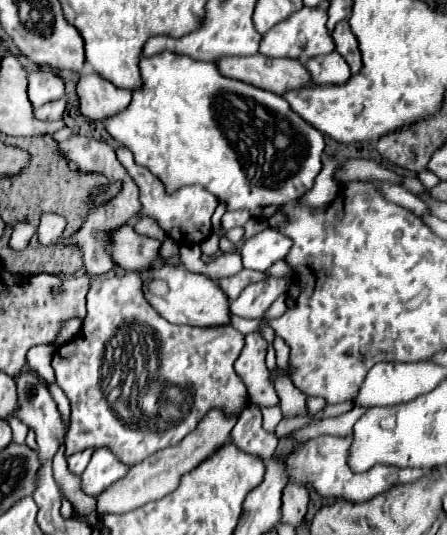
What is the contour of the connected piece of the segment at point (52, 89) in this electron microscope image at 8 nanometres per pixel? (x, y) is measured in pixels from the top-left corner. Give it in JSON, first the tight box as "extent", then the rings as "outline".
{"extent":[27,70,65,108],"outline":[[[37,70],[29,74],[29,86],[27,86],[29,100],[33,108],[39,108],[47,102],[59,100],[65,94],[63,80],[55,74],[55,70]]]}

